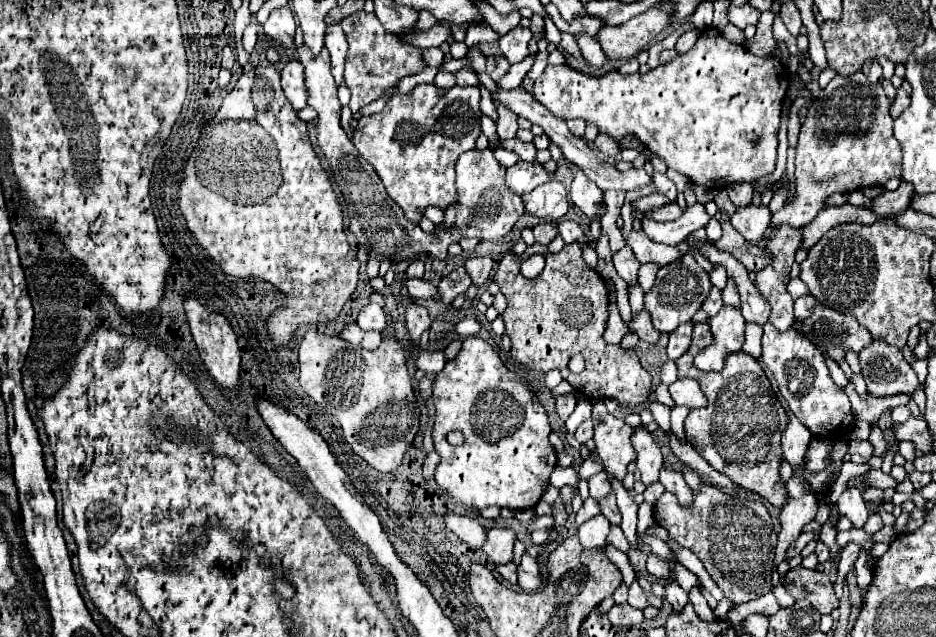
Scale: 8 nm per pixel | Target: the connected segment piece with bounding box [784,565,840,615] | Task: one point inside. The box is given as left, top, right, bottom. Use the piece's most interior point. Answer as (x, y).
(801, 583)

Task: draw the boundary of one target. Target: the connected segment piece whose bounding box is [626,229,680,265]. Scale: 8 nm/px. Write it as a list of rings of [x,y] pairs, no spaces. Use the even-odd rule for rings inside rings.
[[[634,231],[628,235],[626,241],[632,249],[632,253],[636,255],[636,259],[644,265],[644,263],[658,263],[658,265],[668,265],[676,259],[680,259],[680,251],[676,245],[660,245],[650,241],[644,231]]]

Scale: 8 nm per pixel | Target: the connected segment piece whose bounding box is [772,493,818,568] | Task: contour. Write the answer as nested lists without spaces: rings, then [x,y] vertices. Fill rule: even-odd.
[[[812,493],[806,497],[800,497],[800,499],[794,499],[788,495],[788,501],[780,509],[782,531],[778,537],[776,559],[773,561],[772,568],[777,568],[784,561],[786,547],[790,543],[794,543],[798,539],[798,535],[802,533],[802,527],[816,517],[816,509],[818,509],[818,499]]]

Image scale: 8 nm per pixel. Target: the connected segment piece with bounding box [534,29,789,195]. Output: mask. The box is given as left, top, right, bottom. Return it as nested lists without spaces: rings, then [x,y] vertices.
[[[708,29],[686,55],[678,55],[674,61],[658,65],[646,75],[620,75],[612,71],[596,79],[566,65],[548,65],[534,83],[534,97],[556,117],[566,121],[580,117],[586,123],[598,125],[600,131],[610,133],[616,141],[622,141],[628,133],[636,135],[644,147],[658,155],[670,169],[686,175],[694,185],[724,189],[732,183],[750,183],[758,195],[764,195],[772,183],[758,185],[758,179],[774,173],[776,167],[776,135],[788,88],[788,73],[780,61],[752,55],[744,45],[734,45],[720,31]]]

